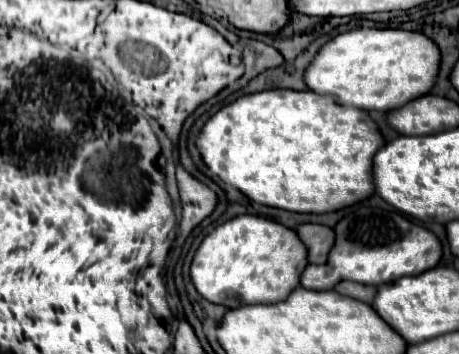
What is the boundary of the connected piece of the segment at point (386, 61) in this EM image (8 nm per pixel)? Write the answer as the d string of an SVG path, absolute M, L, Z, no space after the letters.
M356 28L338 34L316 52L304 72L304 84L306 90L336 104L388 112L416 96L428 94L438 74L438 64L440 50L424 34L390 28Z

